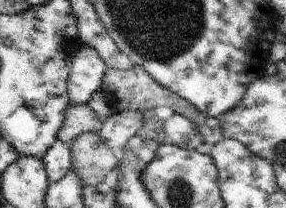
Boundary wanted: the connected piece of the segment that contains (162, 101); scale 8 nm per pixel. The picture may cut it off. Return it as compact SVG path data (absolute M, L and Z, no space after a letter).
M140 65L132 67L130 70L121 71L118 69L107 69L102 79L101 90L106 97L108 105L118 111L139 111L145 112L156 107L170 106L176 113L188 117L194 124L197 124L199 131L204 138L203 142L214 146L223 138L222 129L218 117L207 117L202 114L193 104L190 104L185 98L174 94L168 88L164 88L159 82L156 82L148 72Z

